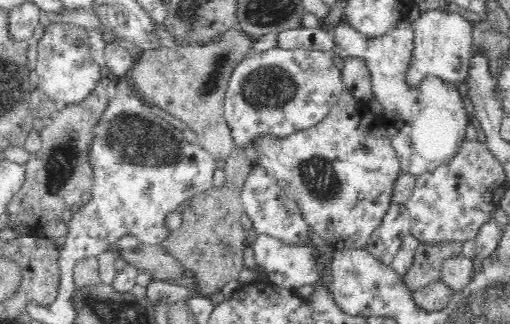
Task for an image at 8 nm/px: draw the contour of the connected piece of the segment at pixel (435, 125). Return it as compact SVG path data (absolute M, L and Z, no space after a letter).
M400 21L389 33L371 39L366 39L344 22L332 31L338 46L342 46L349 56L362 59L370 71L373 96L382 104L382 123L398 158L401 173L418 177L448 163L465 140L471 111L459 86L455 84L435 76L424 76L414 86L407 83L414 49L410 21Z

